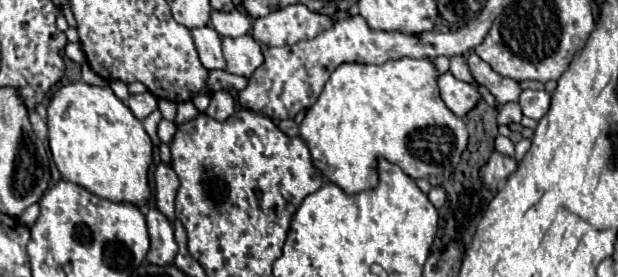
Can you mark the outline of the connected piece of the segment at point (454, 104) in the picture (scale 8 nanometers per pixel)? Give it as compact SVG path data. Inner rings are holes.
M440 74L436 80L438 88L440 88L440 98L444 100L444 104L456 114L456 116L464 116L466 112L470 112L476 102L480 100L480 94L476 92L474 86L456 80L452 74Z

